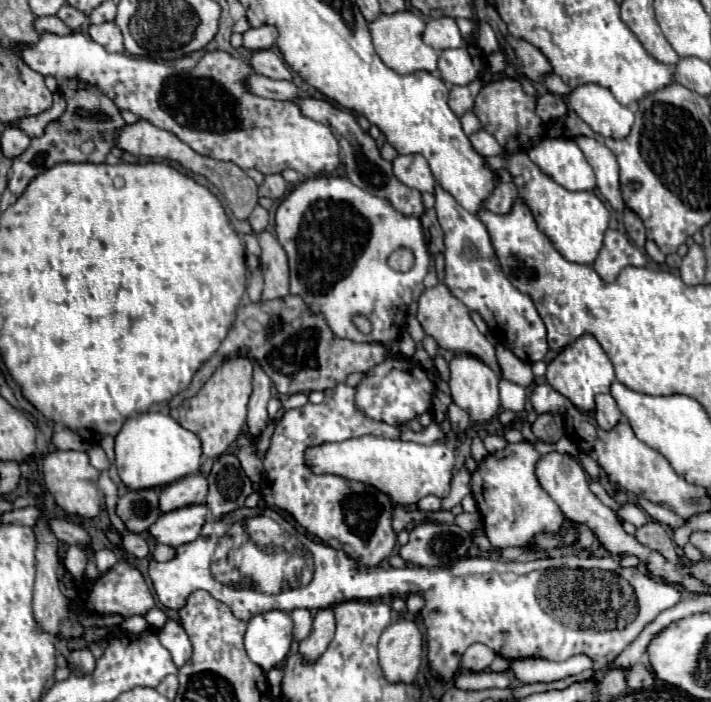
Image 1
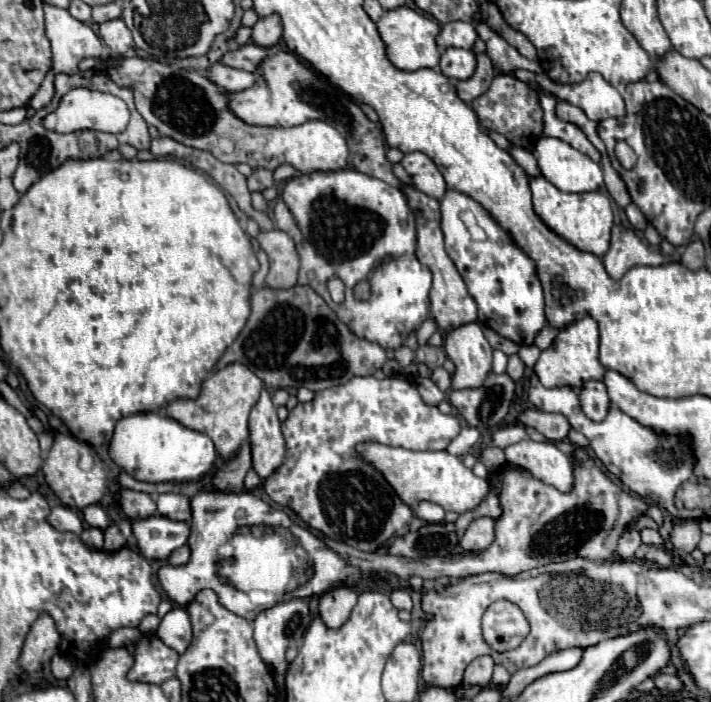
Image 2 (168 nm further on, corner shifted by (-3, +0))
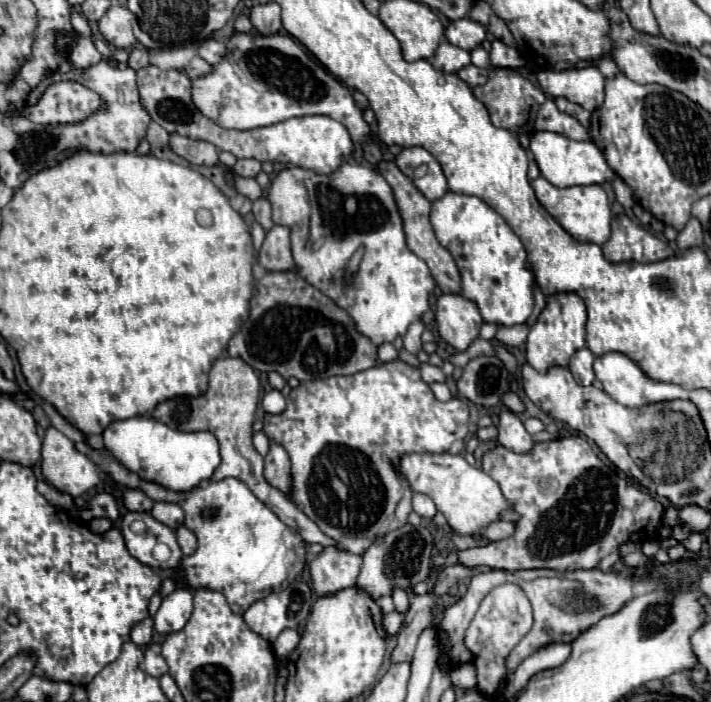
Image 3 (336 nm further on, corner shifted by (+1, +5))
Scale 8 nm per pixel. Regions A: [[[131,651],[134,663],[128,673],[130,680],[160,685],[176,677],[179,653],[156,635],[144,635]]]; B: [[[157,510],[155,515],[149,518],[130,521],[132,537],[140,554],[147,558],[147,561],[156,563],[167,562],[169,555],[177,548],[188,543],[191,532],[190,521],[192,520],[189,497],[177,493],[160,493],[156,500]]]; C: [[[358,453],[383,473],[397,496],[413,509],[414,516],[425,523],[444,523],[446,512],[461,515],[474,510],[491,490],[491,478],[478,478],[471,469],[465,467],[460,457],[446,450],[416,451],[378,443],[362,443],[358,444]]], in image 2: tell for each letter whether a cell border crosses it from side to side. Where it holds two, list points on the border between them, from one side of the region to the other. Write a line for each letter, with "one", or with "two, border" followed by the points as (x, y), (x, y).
A: one
B: two, border (156, 513), (158, 512), (169, 519), (189, 523)
C: two, border (413, 510), (422, 500), (427, 500), (440, 505), (446, 511)

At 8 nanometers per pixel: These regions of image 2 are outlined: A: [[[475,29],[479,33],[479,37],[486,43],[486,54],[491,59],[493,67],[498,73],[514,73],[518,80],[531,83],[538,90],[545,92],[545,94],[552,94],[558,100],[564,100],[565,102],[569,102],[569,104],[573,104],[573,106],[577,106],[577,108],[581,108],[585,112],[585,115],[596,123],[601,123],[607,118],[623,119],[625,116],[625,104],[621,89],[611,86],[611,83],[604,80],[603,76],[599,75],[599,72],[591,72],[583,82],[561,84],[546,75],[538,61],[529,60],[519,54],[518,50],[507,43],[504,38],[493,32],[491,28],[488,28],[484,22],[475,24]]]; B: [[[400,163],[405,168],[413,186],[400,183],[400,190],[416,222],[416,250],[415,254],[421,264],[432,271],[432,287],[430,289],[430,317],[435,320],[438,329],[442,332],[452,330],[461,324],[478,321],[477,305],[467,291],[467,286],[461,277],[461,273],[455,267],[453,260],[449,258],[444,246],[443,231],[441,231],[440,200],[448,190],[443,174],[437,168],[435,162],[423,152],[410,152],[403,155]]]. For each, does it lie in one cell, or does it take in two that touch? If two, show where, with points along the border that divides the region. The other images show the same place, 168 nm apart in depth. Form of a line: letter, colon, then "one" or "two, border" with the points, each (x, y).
A: two, border (514, 72), (516, 69), (524, 68), (543, 73)
B: two, border (412, 186), (426, 193), (439, 201)

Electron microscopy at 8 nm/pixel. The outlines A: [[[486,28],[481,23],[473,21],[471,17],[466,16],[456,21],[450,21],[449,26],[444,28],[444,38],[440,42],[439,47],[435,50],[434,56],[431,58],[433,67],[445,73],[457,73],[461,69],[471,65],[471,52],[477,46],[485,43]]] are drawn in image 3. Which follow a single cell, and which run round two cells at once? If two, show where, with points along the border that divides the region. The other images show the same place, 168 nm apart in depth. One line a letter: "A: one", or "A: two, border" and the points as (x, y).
A: two, border (443, 39), (456, 45), (469, 51)

